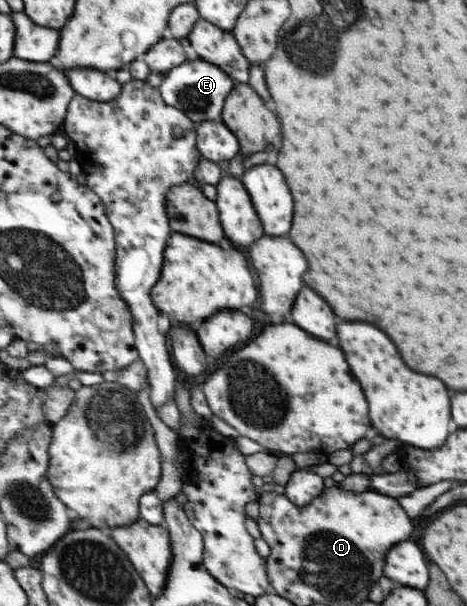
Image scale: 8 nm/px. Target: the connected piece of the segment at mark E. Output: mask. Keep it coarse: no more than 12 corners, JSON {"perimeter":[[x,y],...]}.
{"perimeter":[[202,58],[168,71],[168,104],[196,123],[224,122],[237,82]]}

